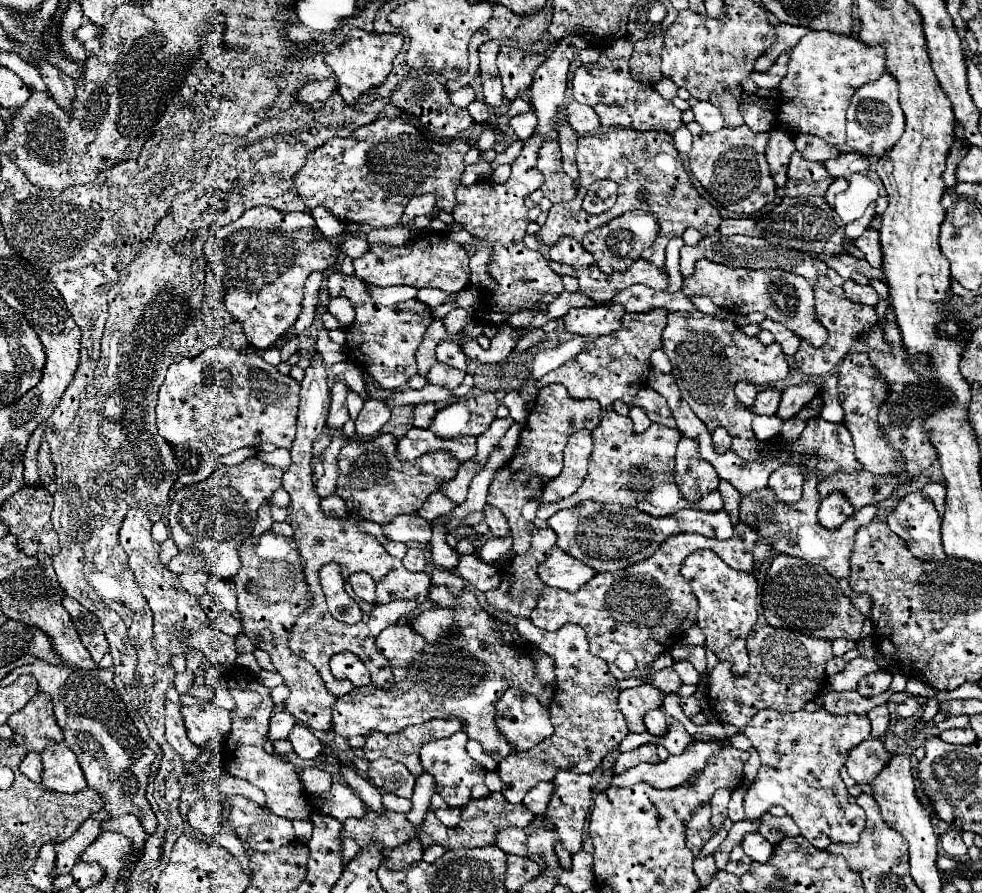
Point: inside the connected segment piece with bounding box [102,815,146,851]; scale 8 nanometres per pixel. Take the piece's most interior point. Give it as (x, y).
(130, 826)

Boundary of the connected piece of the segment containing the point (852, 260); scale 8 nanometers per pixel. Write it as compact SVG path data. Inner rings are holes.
M822 253L820 259L822 259L830 269L834 269L842 279L850 279L850 275L852 275L854 271L866 275L868 279L872 279L872 277L882 279L880 269L870 267L868 261L864 261L864 259L856 259L856 257L848 255L848 253L840 253L840 255L824 255L824 253Z

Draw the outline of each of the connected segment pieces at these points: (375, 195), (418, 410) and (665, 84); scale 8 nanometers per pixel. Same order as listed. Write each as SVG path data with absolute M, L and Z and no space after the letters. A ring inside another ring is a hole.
M380 117L370 125L358 127L346 139L328 139L306 157L304 167L294 175L296 193L308 209L322 205L342 223L368 223L374 229L396 225L410 197L424 193L436 195L430 217L452 213L456 205L454 191L464 173L464 155L472 145L464 137L452 143L438 143L424 131L422 125L410 119Z
M422 403L414 407L414 427L418 429L428 429L432 419L436 415L436 405L434 403Z
M662 79L658 85L654 85L654 91L656 91L660 97L668 99L668 101L672 101L672 99L678 95L676 89L678 89L678 87L676 87L672 81L666 81L666 79ZM658 87L660 87L660 89L658 89Z

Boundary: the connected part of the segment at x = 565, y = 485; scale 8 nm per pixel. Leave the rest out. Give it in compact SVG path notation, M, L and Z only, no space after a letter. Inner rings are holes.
M588 429L572 433L568 437L568 445L564 447L564 469L560 477L548 481L542 493L542 501L554 503L562 497L576 493L580 483L588 473L588 459L592 453L592 437Z

